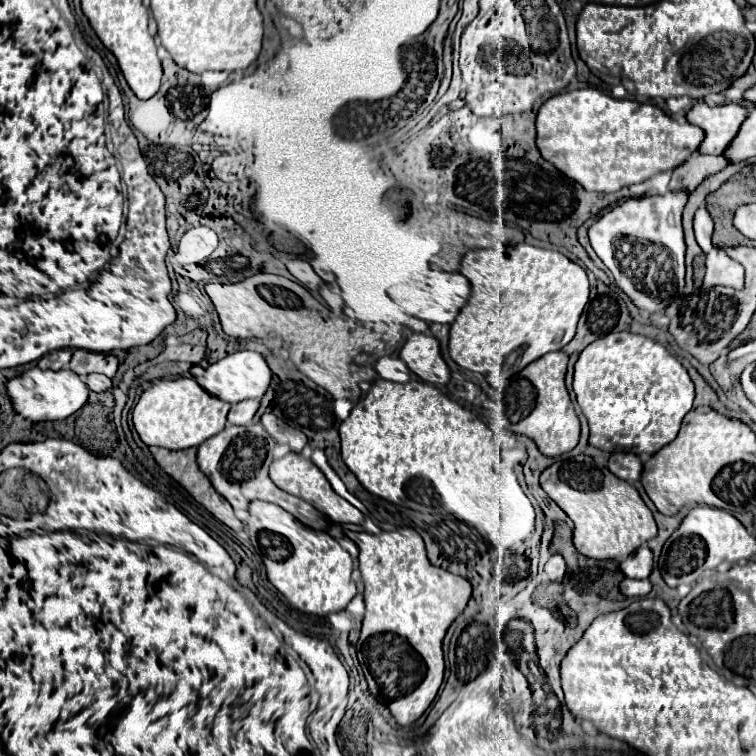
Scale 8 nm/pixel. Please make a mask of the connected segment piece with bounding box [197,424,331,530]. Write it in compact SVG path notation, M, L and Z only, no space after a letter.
M249 424L249 426L225 426L223 432L217 436L205 440L199 446L197 452L197 464L201 472L211 480L213 488L235 508L235 510L247 510L249 502L253 500L265 500L271 504L281 506L289 514L293 514L299 522L313 530L327 530L329 520L315 510L311 504L307 504L301 498L295 498L283 490L279 490L271 478L267 476L269 464L273 462L273 448L275 440L267 434L267 430L261 424Z

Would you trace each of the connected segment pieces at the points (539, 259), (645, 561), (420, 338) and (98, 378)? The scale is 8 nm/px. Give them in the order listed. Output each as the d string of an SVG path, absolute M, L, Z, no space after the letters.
M529 244L509 246L505 250L477 248L463 256L459 272L471 282L471 296L451 324L449 356L461 368L483 374L487 382L499 392L505 390L503 382L521 372L527 364L569 344L575 336L579 316L589 302L589 280L585 270L555 250Z
M647 544L639 546L631 556L627 556L623 562L621 562L621 572L627 576L627 578L649 578L653 570L653 552L649 550Z
M411 334L399 352L399 358L415 372L423 382L437 388L449 382L449 368L439 352L437 338L429 334Z
M89 374L89 376L85 378L85 384L87 384L87 388L93 390L93 392L105 392L105 390L109 390L109 388L113 386L111 380L109 380L107 376L103 376L103 374Z

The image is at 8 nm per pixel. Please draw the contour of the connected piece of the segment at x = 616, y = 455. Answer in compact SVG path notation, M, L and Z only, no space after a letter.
M613 452L609 458L609 470L625 482L637 482L643 472L643 462L633 452Z

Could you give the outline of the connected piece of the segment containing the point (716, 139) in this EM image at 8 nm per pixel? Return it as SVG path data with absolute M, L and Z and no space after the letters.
M705 102L691 106L685 114L687 122L699 126L705 132L705 138L699 144L701 154L721 154L727 144L737 136L739 124L745 120L745 116L747 110L741 104L711 108Z

